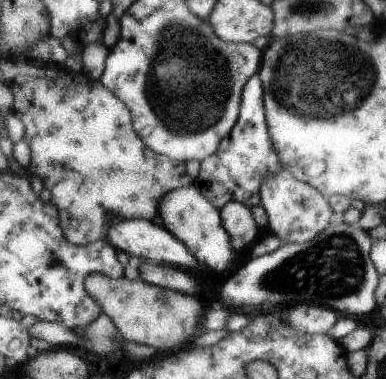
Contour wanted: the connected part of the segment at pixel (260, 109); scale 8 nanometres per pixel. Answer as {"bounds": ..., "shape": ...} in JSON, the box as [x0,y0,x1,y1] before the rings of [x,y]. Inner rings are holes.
{"bounds":[195,74,283,211],"shape":[[[257,74],[244,90],[240,121],[229,139],[223,141],[219,152],[202,162],[200,176],[195,185],[221,211],[233,201],[241,201],[249,208],[262,206],[261,187],[272,174],[283,171],[283,162],[277,154],[268,123],[265,102],[265,85]]]}

